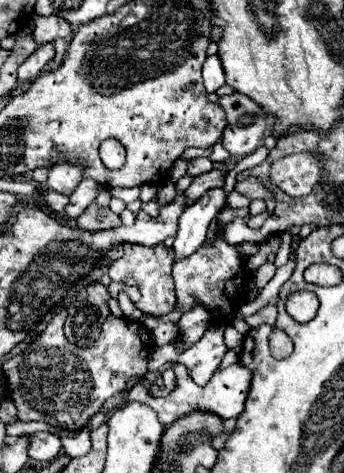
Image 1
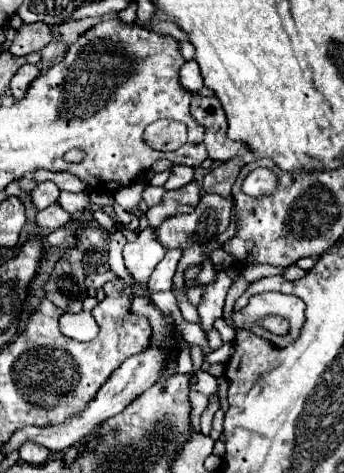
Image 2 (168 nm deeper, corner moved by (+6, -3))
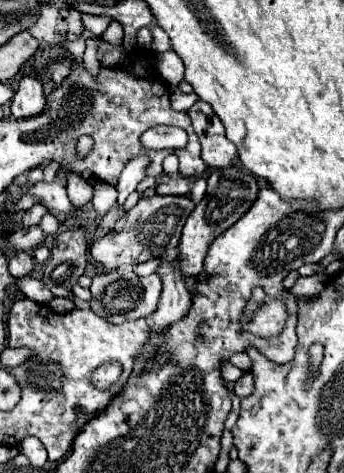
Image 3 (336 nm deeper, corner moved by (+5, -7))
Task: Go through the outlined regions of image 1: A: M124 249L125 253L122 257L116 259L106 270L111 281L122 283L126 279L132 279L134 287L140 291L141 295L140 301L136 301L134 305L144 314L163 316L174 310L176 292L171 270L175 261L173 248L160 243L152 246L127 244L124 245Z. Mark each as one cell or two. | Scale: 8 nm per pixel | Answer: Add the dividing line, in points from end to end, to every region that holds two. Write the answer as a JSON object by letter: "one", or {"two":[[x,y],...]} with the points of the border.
{"A":"one"}

